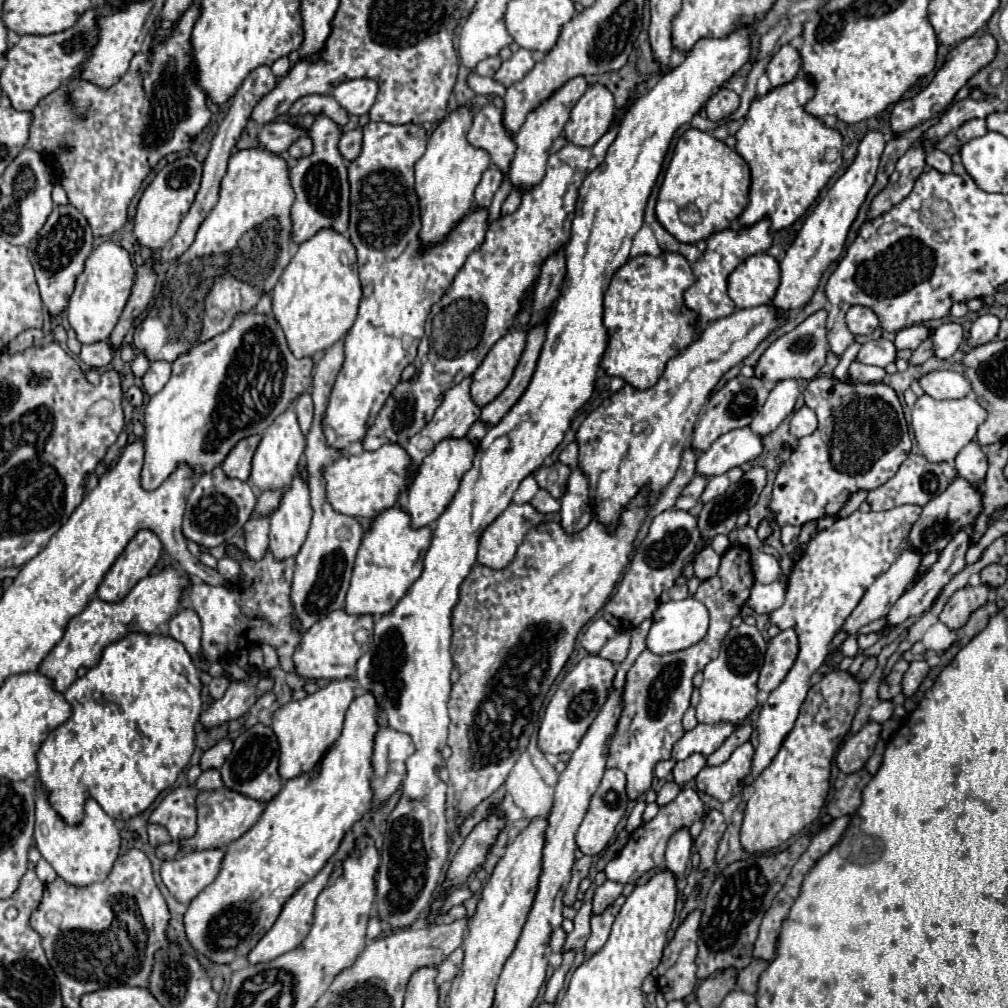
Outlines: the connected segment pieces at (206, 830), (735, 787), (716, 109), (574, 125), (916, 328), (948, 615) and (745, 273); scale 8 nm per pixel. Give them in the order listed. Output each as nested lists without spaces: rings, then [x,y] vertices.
[[[225,787],[215,791],[203,791],[197,795],[197,831],[193,837],[181,841],[181,849],[223,849],[227,847],[227,843],[239,839],[245,831],[249,831],[261,813],[263,805],[249,797],[243,797],[241,793],[229,791]]]
[[[743,743],[741,747],[737,747],[733,751],[729,761],[721,763],[717,767],[705,765],[701,769],[701,773],[695,777],[697,791],[715,797],[721,803],[729,801],[731,797],[739,795],[739,791],[741,791],[739,779],[749,775],[751,759],[753,759],[753,745]]]
[[[721,87],[705,105],[707,117],[711,121],[723,121],[725,117],[729,117],[731,113],[735,113],[735,109],[739,107],[739,95],[727,87]]]
[[[593,85],[577,101],[565,125],[565,139],[579,147],[593,147],[611,127],[615,115],[613,95],[603,85]]]
[[[913,325],[913,327],[905,327],[897,333],[895,337],[895,345],[899,349],[917,349],[919,343],[929,335],[929,329],[925,325]]]
[[[985,583],[977,585],[977,587],[963,587],[957,589],[951,599],[947,601],[945,609],[941,611],[939,619],[949,627],[949,629],[959,629],[967,623],[969,615],[979,609],[981,605],[987,603],[989,597],[989,587]]]
[[[767,253],[751,255],[729,275],[727,287],[737,309],[765,305],[779,287],[779,263]]]

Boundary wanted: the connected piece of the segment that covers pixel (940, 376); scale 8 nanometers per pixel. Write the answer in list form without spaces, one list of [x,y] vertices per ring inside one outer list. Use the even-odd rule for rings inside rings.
[[[937,369],[919,379],[921,389],[933,399],[961,399],[971,391],[969,381],[955,371]]]

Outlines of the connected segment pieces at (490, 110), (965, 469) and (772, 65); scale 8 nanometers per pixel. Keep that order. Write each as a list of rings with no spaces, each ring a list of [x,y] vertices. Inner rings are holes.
[[[491,103],[479,109],[473,117],[473,125],[467,133],[467,141],[473,147],[485,149],[491,155],[491,161],[501,169],[509,169],[509,163],[515,153],[515,143],[501,123],[501,109]]]
[[[977,441],[967,443],[957,455],[957,475],[971,481],[975,487],[981,487],[987,473],[987,457]]]
[[[783,45],[769,61],[767,75],[771,81],[771,87],[781,87],[789,81],[793,81],[801,73],[801,55],[791,45]]]

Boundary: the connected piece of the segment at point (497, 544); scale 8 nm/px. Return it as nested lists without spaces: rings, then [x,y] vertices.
[[[511,503],[505,513],[501,513],[481,535],[479,539],[479,551],[477,561],[491,569],[503,569],[507,567],[517,547],[521,545],[525,533],[533,527],[531,521],[543,523],[553,519],[553,515],[539,515],[529,503],[517,505]]]

